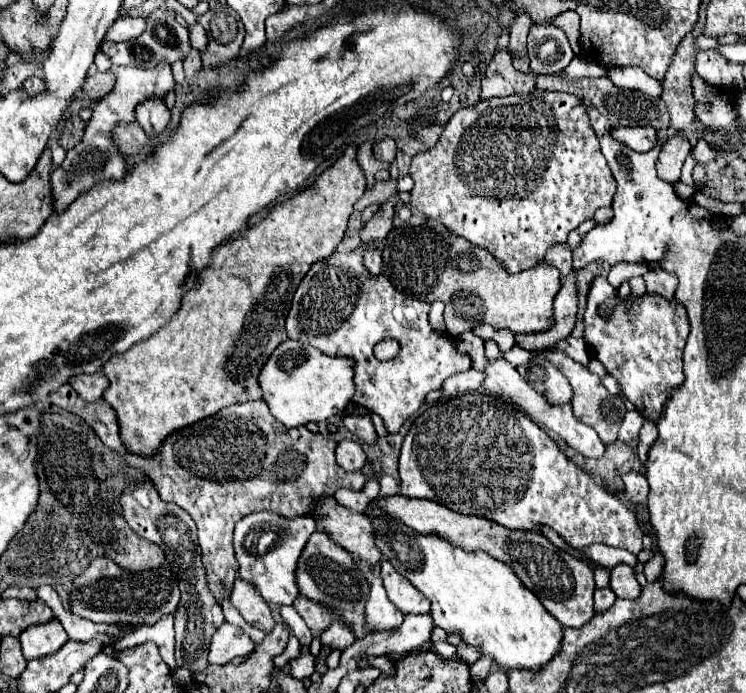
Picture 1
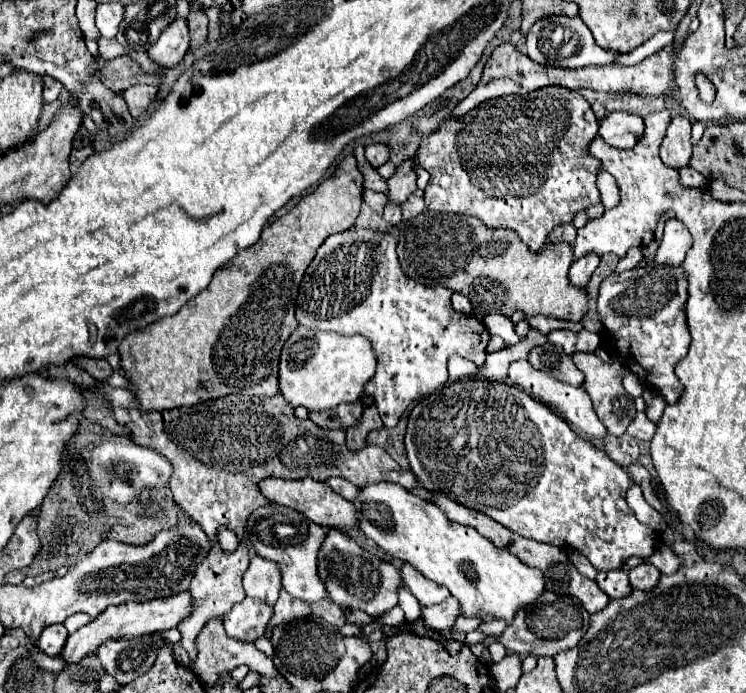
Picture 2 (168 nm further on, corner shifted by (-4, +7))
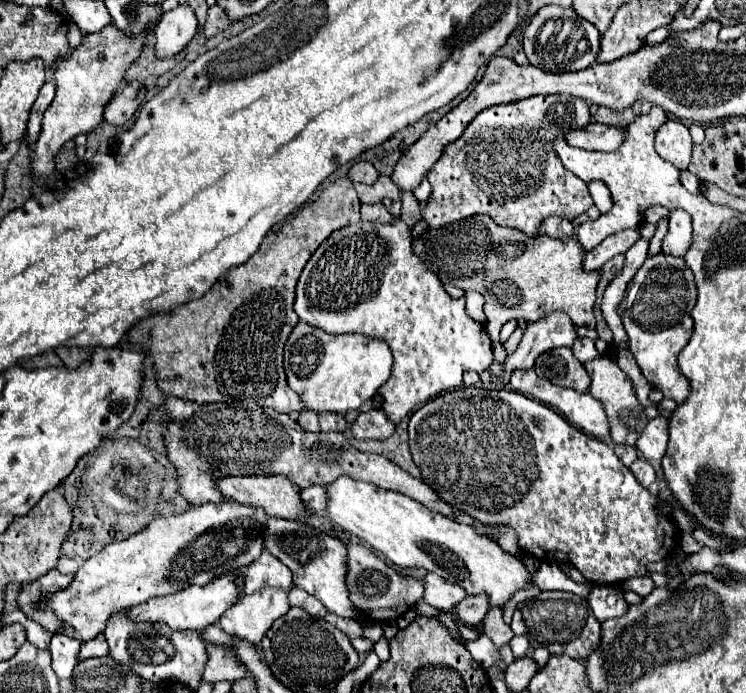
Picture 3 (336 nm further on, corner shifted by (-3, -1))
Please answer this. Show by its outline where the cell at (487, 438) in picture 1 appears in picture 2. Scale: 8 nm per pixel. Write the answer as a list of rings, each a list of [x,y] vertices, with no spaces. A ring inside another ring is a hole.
[[[464,378],[464,380],[456,380],[452,384],[446,384],[444,388],[440,388],[440,392],[430,394],[428,398],[420,400],[412,408],[412,412],[408,416],[408,428],[406,428],[406,450],[408,450],[410,468],[416,474],[420,486],[424,486],[426,490],[436,492],[436,494],[444,494],[450,500],[454,500],[454,502],[458,502],[458,504],[462,504],[466,508],[478,510],[478,512],[490,516],[498,524],[506,526],[508,530],[512,530],[512,532],[516,532],[516,534],[520,534],[524,538],[546,542],[546,544],[552,544],[552,546],[558,546],[558,548],[566,548],[566,546],[576,548],[578,552],[582,552],[590,560],[590,564],[596,570],[618,570],[618,568],[624,566],[624,562],[628,558],[632,558],[632,556],[648,558],[658,548],[656,530],[652,530],[650,526],[638,522],[634,512],[628,508],[628,504],[624,500],[628,488],[634,484],[630,474],[626,470],[622,470],[614,460],[610,460],[608,454],[602,448],[596,448],[588,440],[580,438],[566,424],[566,420],[560,418],[558,414],[554,414],[546,404],[542,404],[540,400],[528,396],[526,392],[522,392],[522,390],[518,390],[514,386],[508,386],[508,384],[502,384],[502,382],[488,382],[488,380],[482,380],[482,378]]]

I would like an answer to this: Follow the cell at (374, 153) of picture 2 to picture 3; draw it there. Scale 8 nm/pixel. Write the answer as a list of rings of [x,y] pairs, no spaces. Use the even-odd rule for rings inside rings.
[[[355,162],[349,170],[349,178],[353,182],[363,182],[363,184],[373,184],[379,178],[379,172],[375,170],[375,166],[371,162]]]

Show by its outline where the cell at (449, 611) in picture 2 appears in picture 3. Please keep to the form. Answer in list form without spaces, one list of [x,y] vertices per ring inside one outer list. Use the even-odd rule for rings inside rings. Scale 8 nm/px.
[[[467,596],[465,600],[461,600],[461,604],[457,604],[451,612],[457,616],[457,620],[461,620],[467,626],[475,626],[479,624],[485,614],[489,610],[489,602],[485,596]]]

